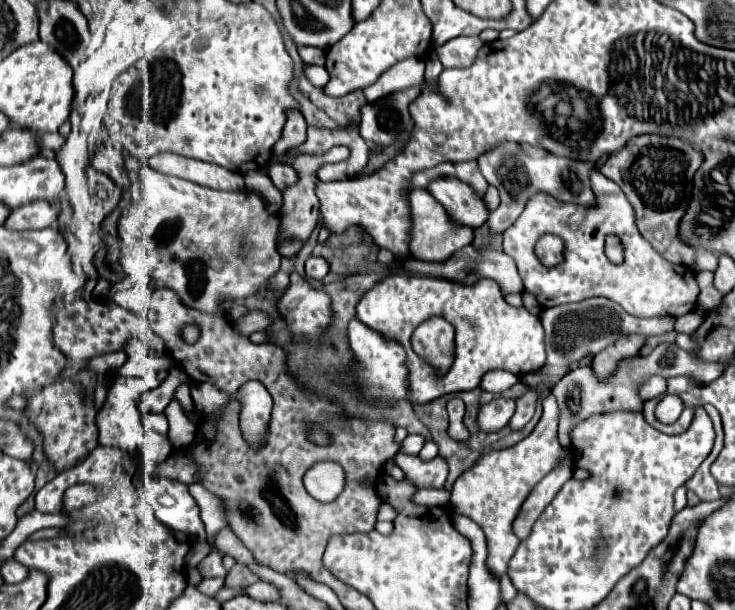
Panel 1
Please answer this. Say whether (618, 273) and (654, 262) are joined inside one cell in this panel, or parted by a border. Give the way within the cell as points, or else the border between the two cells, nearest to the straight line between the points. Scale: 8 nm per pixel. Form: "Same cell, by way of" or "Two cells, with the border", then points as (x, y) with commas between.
Same cell, by way of (652, 275)

